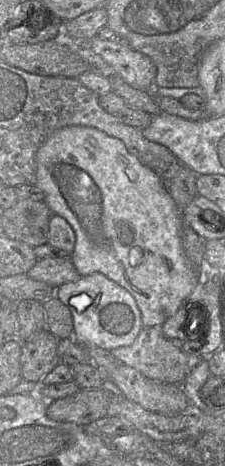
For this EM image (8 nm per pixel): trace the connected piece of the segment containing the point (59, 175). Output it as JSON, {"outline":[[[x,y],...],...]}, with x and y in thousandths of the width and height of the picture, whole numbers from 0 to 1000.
{"outline":[[[307,270],[240,281],[182,309],[160,328],[160,380],[151,393],[200,416],[200,431],[231,457],[284,466],[333,498],[338,519],[311,554],[356,592],[436,584],[556,618],[609,650],[627,670],[636,702],[720,700],[747,682],[791,667],[889,603],[889,586],[849,567],[813,536],[804,517],[804,496],[818,483],[809,453],[782,442],[716,380],[582,330],[533,298],[387,270]]]}

